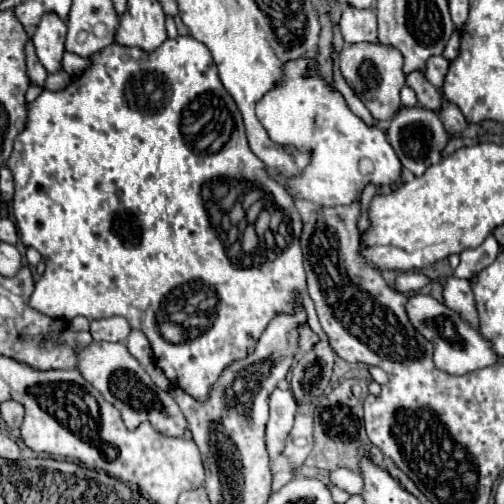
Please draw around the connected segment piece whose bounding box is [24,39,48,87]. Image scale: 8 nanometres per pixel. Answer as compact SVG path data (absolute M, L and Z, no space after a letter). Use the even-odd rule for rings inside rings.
M28 39L28 43L26 43L24 49L26 49L26 65L28 65L28 77L30 77L30 81L44 87L44 81L46 81L46 75L48 75L48 73L44 71L42 63L36 59L34 45L32 45L30 39Z

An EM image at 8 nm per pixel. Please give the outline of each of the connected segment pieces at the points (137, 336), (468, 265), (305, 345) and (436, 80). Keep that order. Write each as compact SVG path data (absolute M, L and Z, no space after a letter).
M132 329L128 339L126 339L126 347L142 365L152 363L152 347L150 347L150 343L142 331Z
M488 235L482 245L460 253L460 265L454 269L454 275L462 279L472 279L476 273L488 267L496 259L496 255L498 255L498 241L492 235Z
M307 323L301 325L298 331L299 348L303 351L309 351L320 340L320 338L311 330Z
M432 55L432 59L428 59L426 63L426 79L434 85L434 87L442 87L444 83L444 77L448 73L448 67L450 67L450 61L446 61L442 55Z

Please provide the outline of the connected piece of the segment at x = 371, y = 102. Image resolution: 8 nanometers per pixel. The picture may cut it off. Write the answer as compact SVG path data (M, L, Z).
M352 43L344 45L340 51L340 71L346 83L354 89L354 93L364 101L370 109L372 117L392 119L400 105L400 89L404 87L404 71L402 71L402 55L390 45L382 43Z

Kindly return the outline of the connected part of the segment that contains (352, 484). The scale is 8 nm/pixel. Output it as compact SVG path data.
M338 467L330 471L330 483L334 483L336 487L344 489L350 495L358 495L362 491L362 477L346 467Z

